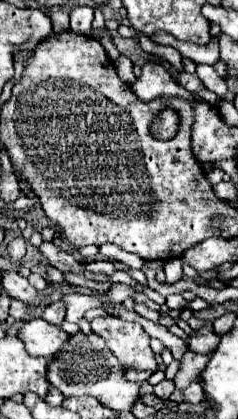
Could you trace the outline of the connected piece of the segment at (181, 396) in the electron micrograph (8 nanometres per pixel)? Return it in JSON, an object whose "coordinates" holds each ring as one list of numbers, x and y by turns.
{"coordinates":[[193,381,185,391,175,391,169,399,175,401,175,403,203,403,205,395,203,395,201,383]]}

